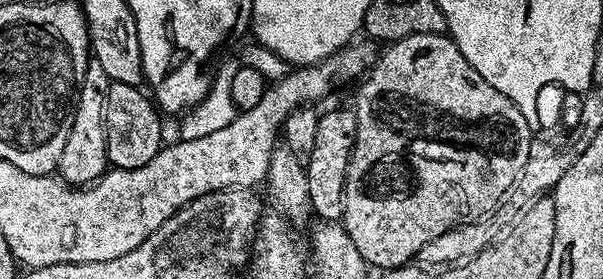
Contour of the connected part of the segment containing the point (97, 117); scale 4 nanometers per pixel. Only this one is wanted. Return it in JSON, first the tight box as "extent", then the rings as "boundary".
{"extent":[56,58,110,185],"boundary":[[[90,58],[87,73],[77,92],[77,102],[73,108],[71,134],[67,136],[67,145],[63,145],[63,157],[59,157],[56,174],[70,185],[88,185],[96,183],[110,166],[107,157],[107,133],[105,132],[105,106],[110,80],[103,65]]]}

